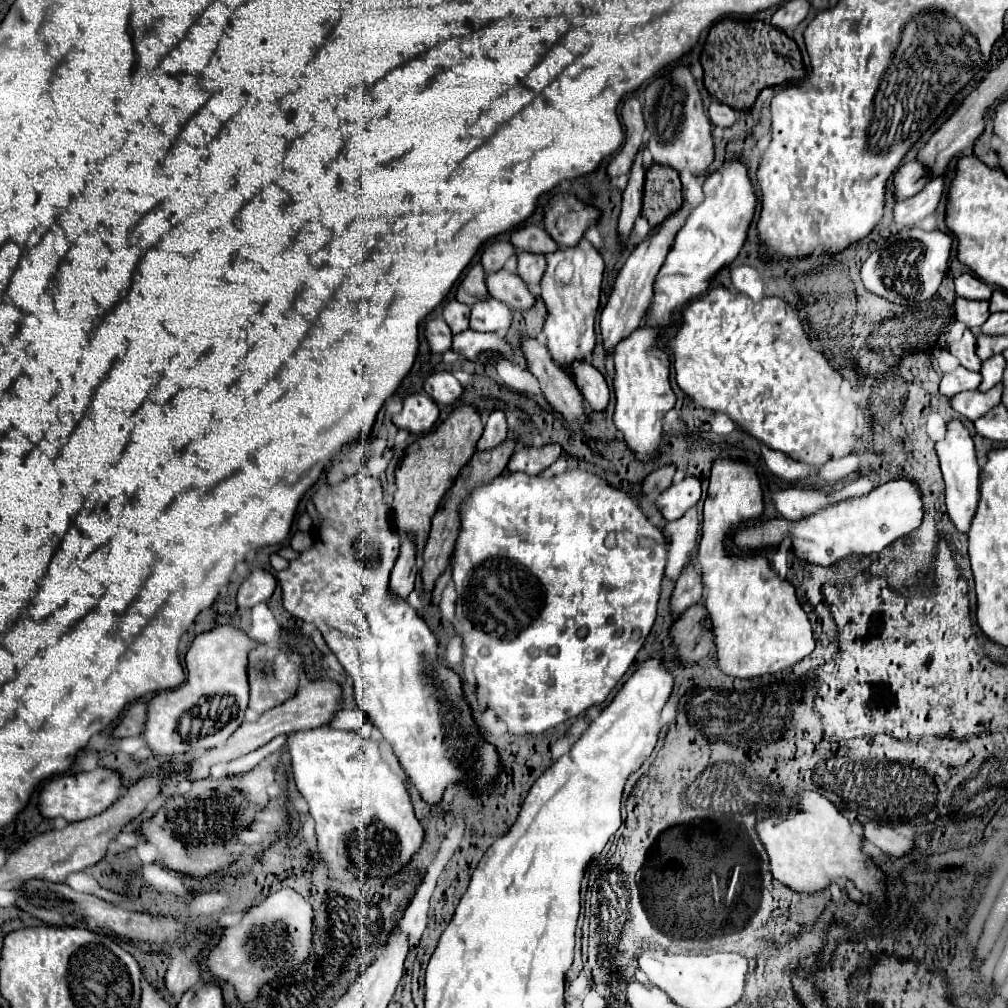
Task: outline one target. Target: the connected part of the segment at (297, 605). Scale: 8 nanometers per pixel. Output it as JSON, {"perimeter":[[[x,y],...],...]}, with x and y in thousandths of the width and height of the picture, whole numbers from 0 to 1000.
{"perimeter":[[[357,467],[335,481],[319,479],[310,491],[310,497],[317,513],[312,541],[274,570],[280,582],[282,604],[310,618],[319,628],[325,644],[349,672],[354,700],[365,707],[371,721],[387,737],[395,757],[423,797],[435,797],[440,783],[454,775],[468,775],[470,787],[478,787],[496,769],[494,747],[478,733],[470,719],[466,701],[460,695],[458,676],[437,652],[431,628],[401,594],[395,594],[387,586],[387,566],[397,549],[397,529],[387,517],[377,475],[365,467]]]}

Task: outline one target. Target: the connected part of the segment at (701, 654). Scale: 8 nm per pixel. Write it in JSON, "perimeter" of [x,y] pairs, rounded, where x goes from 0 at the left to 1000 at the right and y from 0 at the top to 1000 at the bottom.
{"perimeter":[[[696,594],[675,610],[667,622],[667,632],[675,646],[675,654],[681,660],[692,658],[706,646],[708,628],[704,624],[704,612]]]}

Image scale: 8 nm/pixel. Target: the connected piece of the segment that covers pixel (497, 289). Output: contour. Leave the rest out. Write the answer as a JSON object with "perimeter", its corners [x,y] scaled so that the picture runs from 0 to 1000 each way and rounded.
{"perimeter":[[[500,267],[482,273],[482,285],[486,295],[502,301],[506,307],[526,307],[530,303],[530,293],[524,289],[522,281]]]}

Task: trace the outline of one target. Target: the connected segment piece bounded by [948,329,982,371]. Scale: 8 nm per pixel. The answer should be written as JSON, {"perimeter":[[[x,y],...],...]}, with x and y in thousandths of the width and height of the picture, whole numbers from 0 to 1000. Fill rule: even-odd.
{"perimeter":[[[962,326],[954,332],[952,338],[942,340],[942,342],[940,342],[940,348],[942,348],[946,354],[950,354],[952,362],[958,364],[960,368],[972,368],[974,358],[972,358],[972,354],[968,352],[968,334],[966,334],[966,330],[964,330]]]}

